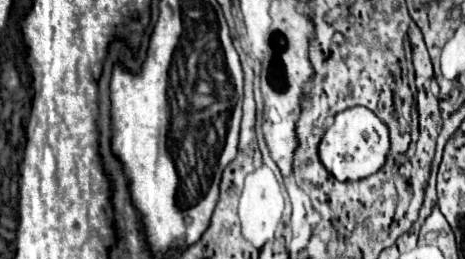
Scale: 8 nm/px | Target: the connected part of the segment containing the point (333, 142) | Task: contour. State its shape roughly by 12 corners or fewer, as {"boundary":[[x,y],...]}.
{"boundary":[[350,107],[318,153],[338,181],[364,179],[390,151],[386,123]]}

